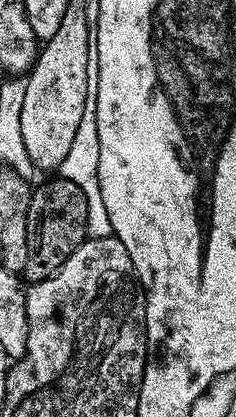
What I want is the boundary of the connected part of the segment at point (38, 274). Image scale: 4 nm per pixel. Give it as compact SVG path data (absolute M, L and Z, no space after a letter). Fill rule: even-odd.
M52 177L48 183L36 186L29 201L27 232L29 233L29 261L25 261L22 278L28 284L39 283L61 269L61 265L77 248L89 238L84 232L87 225L87 202L85 193L65 181Z

